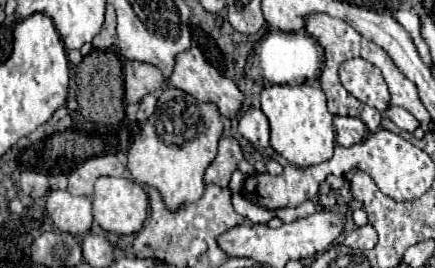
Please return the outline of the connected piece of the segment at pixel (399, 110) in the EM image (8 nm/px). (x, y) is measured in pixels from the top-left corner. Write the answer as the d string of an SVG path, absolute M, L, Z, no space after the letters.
M389 107L382 113L384 118L392 120L402 130L412 133L418 126L419 122L409 122L409 112L402 107Z

